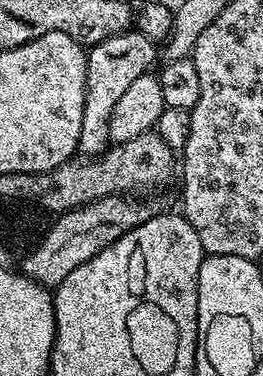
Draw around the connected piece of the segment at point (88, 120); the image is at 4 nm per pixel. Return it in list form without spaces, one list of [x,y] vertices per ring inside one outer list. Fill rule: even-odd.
[[[128,31],[118,33],[101,43],[90,46],[86,50],[87,66],[85,67],[85,111],[81,119],[81,135],[79,136],[78,152],[83,155],[102,155],[112,144],[109,135],[109,115],[113,115],[113,106],[121,100],[124,93],[133,82],[141,79],[152,68],[155,57],[157,61],[157,45],[151,41],[144,33],[138,31]]]

